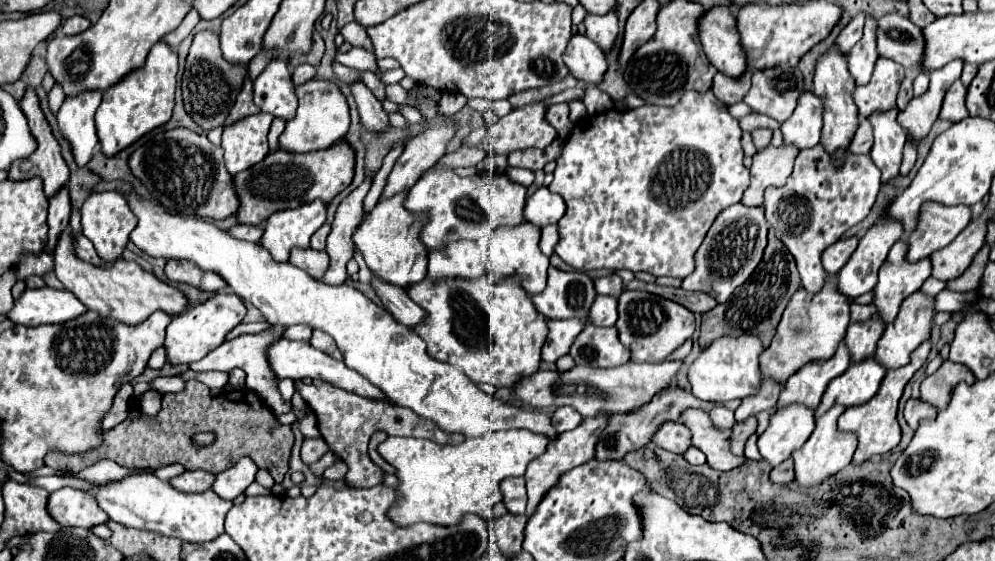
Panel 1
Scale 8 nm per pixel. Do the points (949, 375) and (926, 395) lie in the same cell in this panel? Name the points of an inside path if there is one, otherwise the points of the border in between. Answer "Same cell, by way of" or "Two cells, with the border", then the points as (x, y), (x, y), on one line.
Same cell, by way of (939, 388)

